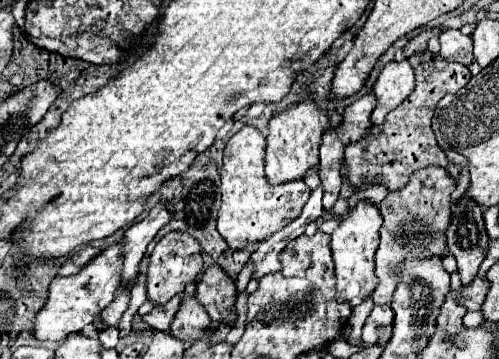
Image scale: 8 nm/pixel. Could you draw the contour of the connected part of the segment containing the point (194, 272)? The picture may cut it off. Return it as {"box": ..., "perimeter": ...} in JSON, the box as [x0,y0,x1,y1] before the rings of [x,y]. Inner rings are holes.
{"box":[147,231,203,305],"perimeter":[[[171,231],[167,233],[153,249],[149,257],[149,269],[147,269],[147,299],[155,305],[167,303],[171,297],[185,291],[185,287],[199,279],[203,273],[203,259],[201,259],[201,247],[197,239],[193,239],[189,233],[183,231]]]}

